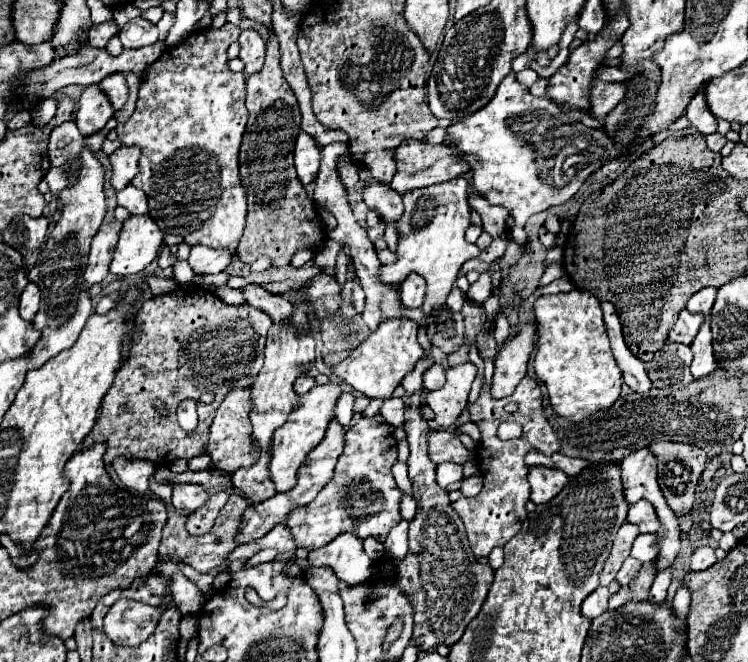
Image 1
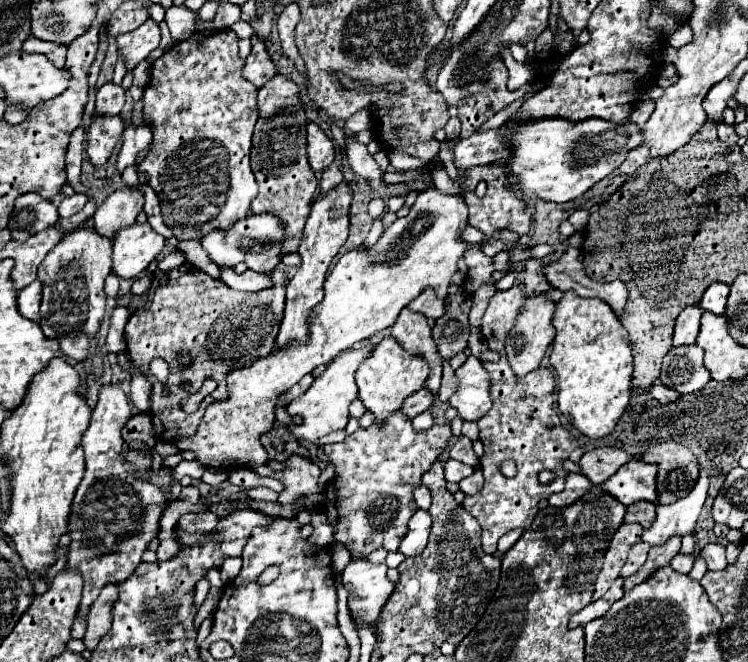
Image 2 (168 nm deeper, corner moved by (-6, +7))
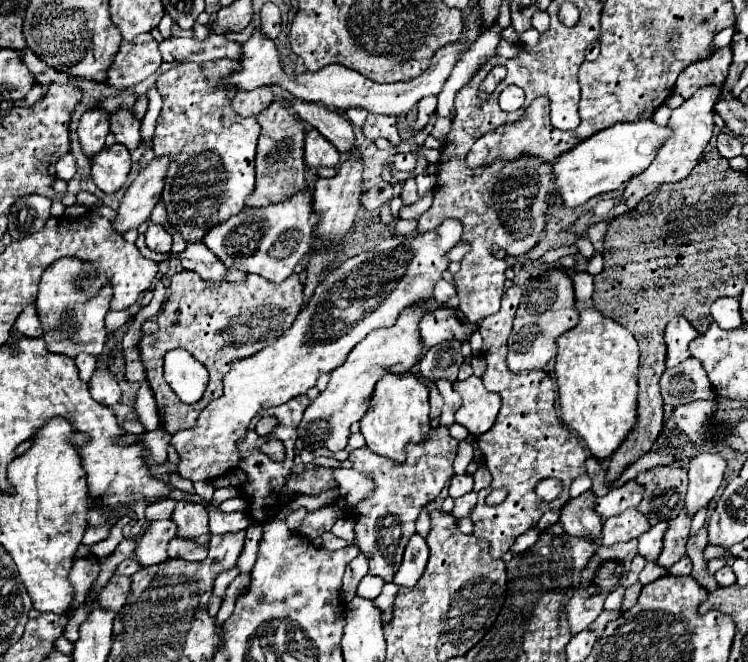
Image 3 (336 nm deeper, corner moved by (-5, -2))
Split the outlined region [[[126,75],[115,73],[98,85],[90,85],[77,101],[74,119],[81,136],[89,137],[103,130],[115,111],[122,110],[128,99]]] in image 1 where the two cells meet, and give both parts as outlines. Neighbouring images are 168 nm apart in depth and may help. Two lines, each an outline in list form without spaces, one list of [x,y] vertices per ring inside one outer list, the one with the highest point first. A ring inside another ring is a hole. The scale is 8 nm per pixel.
[[[115,73],[111,76],[104,78],[100,84],[98,84],[101,92],[108,97],[109,103],[112,104],[114,111],[122,110],[124,104],[128,99],[128,86],[126,83],[126,75],[122,73]]]
[[[98,85],[86,87],[81,95],[82,97],[77,101],[74,119],[80,135],[89,137],[103,130],[115,111]]]

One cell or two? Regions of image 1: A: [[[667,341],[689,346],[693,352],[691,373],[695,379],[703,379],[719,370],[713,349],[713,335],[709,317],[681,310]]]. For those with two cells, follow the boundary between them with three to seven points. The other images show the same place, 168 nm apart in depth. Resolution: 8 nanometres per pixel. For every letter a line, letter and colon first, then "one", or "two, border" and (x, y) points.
A: two, border (705, 317), (698, 331), (689, 345)

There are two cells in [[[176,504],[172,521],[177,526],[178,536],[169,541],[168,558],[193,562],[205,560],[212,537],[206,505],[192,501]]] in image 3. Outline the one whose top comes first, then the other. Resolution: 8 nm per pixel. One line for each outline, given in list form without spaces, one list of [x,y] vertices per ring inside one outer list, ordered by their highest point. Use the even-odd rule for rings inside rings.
[[[192,501],[176,502],[172,521],[177,526],[177,535],[193,540],[201,546],[208,546],[212,537],[209,528],[207,508],[204,503]]]
[[[175,536],[169,541],[167,556],[169,559],[181,559],[185,561],[199,562],[208,556],[208,546],[201,546],[193,540]]]

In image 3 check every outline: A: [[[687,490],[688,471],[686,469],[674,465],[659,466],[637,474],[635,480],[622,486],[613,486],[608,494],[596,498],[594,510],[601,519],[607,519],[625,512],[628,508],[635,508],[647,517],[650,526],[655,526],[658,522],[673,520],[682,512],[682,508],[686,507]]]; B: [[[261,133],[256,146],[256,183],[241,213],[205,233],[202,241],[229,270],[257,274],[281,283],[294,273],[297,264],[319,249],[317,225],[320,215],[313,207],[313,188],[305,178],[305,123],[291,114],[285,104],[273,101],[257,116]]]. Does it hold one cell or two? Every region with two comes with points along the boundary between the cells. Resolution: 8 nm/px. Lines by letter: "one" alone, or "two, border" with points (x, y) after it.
A: two, border (634, 481), (643, 489), (642, 497), (636, 508)
B: two, border (308, 186), (277, 203), (263, 206), (246, 206)

